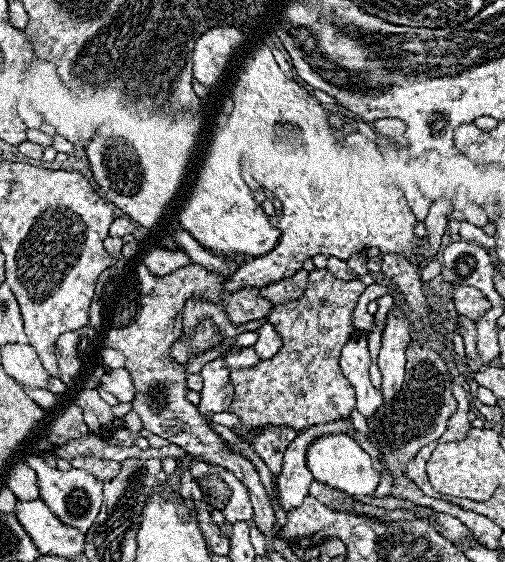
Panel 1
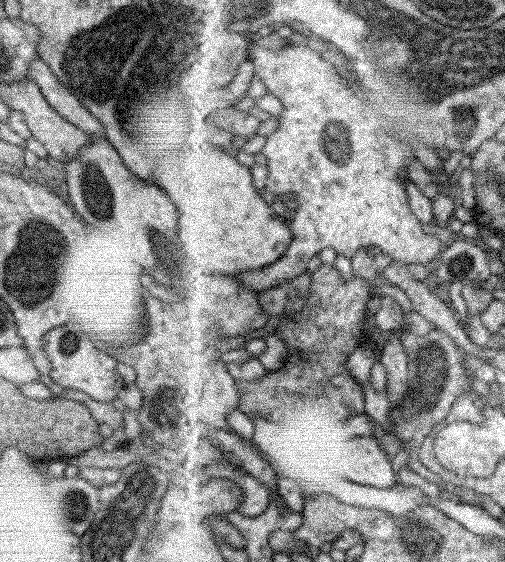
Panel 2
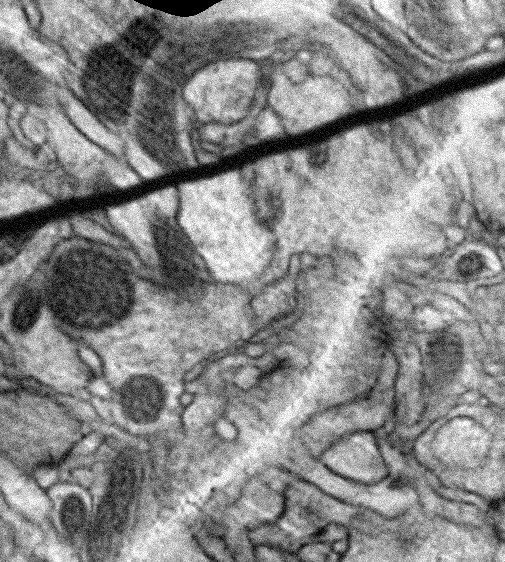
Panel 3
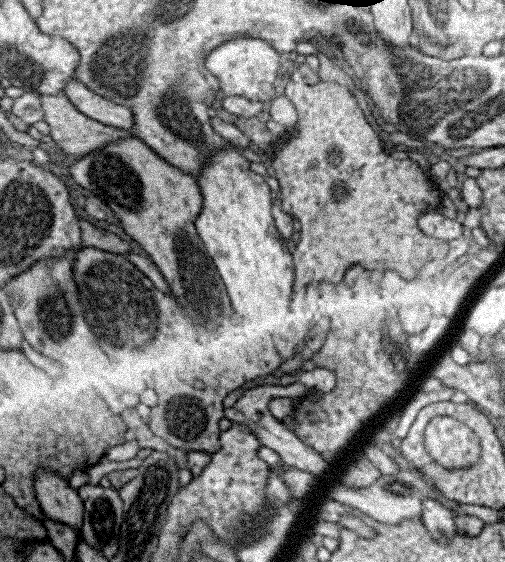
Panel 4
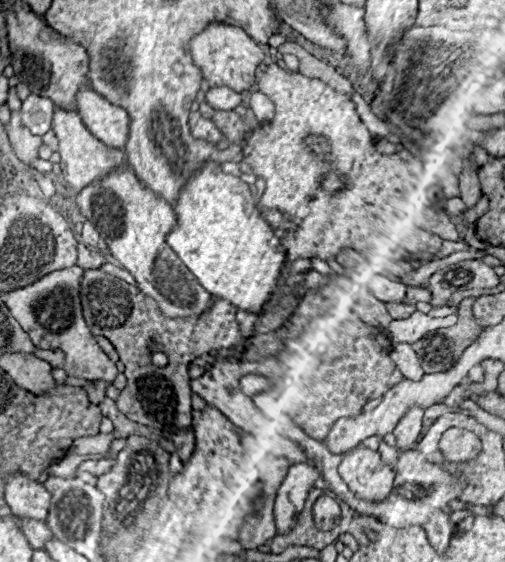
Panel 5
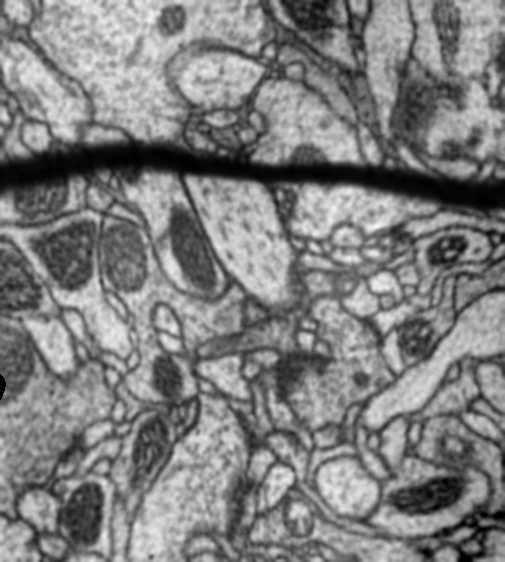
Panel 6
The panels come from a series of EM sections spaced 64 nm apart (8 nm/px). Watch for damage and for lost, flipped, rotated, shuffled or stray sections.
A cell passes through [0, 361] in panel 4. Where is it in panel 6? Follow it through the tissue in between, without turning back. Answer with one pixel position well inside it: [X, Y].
[52, 339]

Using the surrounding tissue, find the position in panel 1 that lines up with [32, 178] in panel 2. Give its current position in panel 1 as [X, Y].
[52, 167]

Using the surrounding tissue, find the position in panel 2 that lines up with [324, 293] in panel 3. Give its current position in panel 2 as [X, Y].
[338, 285]

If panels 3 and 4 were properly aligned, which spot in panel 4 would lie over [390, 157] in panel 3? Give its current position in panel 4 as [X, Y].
[408, 176]

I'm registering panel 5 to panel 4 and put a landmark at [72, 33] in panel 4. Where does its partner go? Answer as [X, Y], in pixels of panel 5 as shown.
[76, 26]

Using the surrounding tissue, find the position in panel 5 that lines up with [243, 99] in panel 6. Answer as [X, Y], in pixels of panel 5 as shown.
[247, 78]

